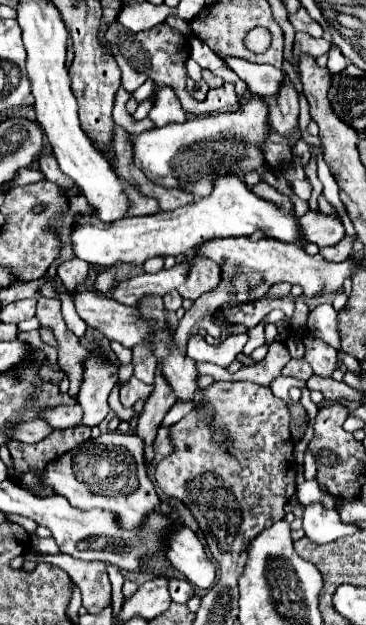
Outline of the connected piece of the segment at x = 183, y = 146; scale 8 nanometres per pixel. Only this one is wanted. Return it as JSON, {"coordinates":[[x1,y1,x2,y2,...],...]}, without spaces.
{"coordinates":[[237,78,235,84,239,88,239,108,235,112,197,116,185,120,183,124,175,122,163,128,141,132,133,140,133,164,157,186,193,192,197,198,209,196,213,192,213,182,217,176,233,174,243,178,243,174,247,172,257,172,263,182,291,198,295,215,300,218,310,209,308,202,293,194,293,188,281,176,281,172,269,168,261,150,261,144,267,142,271,132,269,104,263,96,249,92,247,84,241,78]]}

